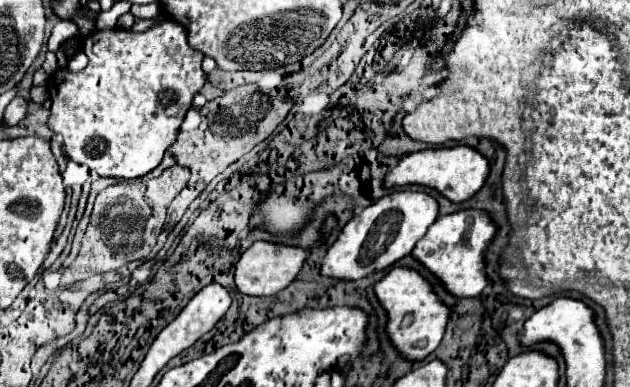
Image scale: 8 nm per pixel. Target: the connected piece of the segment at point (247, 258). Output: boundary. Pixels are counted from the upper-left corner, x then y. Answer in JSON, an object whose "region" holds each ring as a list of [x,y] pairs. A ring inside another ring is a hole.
{"region":[[[256,241],[252,247],[248,247],[242,253],[240,261],[236,263],[236,273],[234,273],[236,289],[242,295],[254,295],[254,297],[276,295],[278,291],[282,291],[284,287],[288,287],[294,281],[294,277],[302,269],[302,263],[306,261],[306,257],[308,257],[308,253],[298,247]]]}

